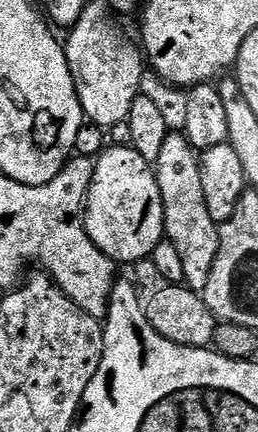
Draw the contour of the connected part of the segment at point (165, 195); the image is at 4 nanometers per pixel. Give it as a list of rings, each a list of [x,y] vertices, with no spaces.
[[[182,132],[167,133],[164,148],[156,163],[160,200],[164,204],[165,237],[176,246],[180,261],[184,264],[184,283],[191,290],[202,291],[212,276],[212,264],[218,251],[219,223],[208,216],[208,206],[204,204],[204,190],[200,188],[198,172],[199,155],[190,146]]]

